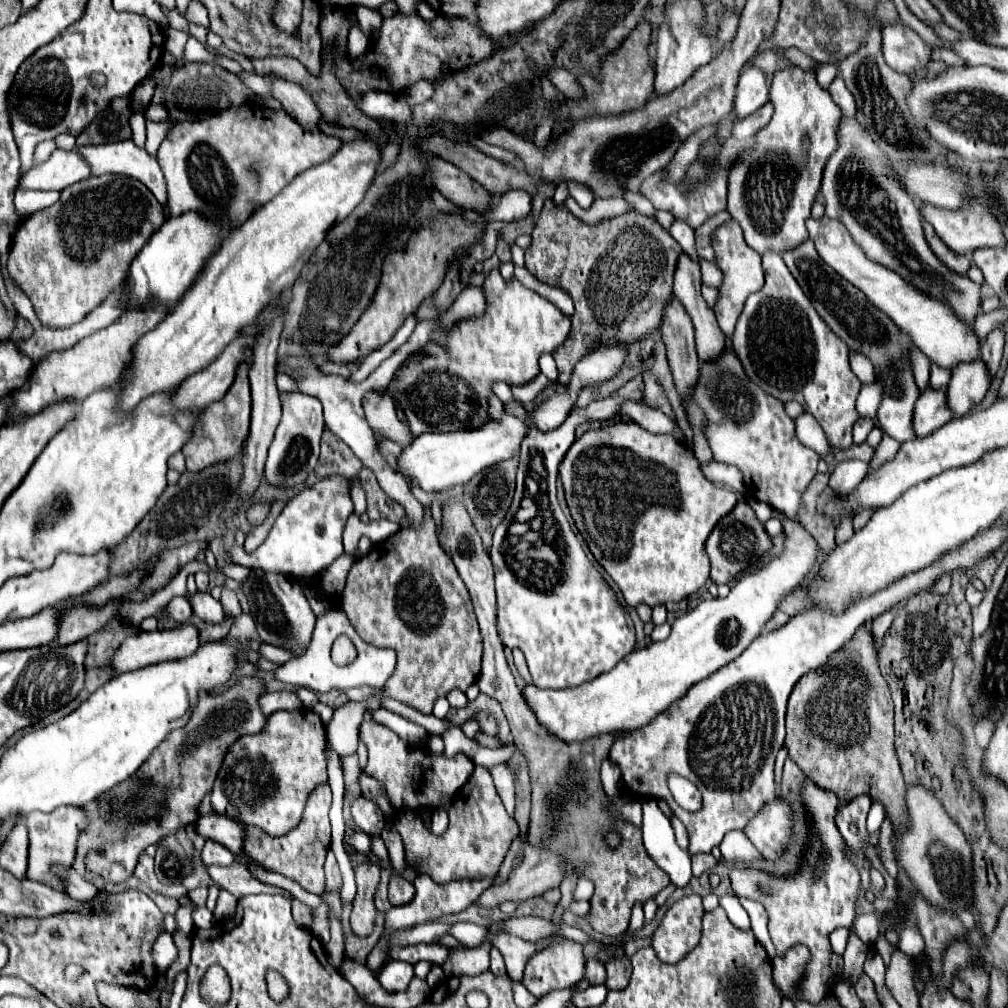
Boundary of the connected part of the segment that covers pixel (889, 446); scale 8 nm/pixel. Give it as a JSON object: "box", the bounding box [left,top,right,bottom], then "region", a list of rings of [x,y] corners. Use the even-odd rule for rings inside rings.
{"box":[869,432,901,472],"region":[[[883,432],[883,440],[881,440],[879,448],[875,450],[875,456],[873,456],[871,464],[869,464],[869,472],[873,472],[875,468],[879,468],[881,464],[885,464],[885,460],[889,460],[891,456],[895,456],[897,450],[899,450],[899,446],[901,446],[901,444],[899,444],[897,440],[893,440],[891,436],[887,436],[887,434]]]}

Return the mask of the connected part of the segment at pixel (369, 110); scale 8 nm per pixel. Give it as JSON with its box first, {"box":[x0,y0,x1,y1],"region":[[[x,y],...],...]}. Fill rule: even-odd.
{"box":[357,92,411,122],"region":[[[369,92],[357,102],[357,108],[377,120],[405,120],[411,122],[411,108],[405,96],[393,96],[385,92]]]}

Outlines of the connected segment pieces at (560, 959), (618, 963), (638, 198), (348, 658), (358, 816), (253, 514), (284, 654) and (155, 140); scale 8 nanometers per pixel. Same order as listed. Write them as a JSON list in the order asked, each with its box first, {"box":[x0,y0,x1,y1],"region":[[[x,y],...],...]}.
[{"box":[523,934,585,996],"region":[[[561,934],[553,936],[557,938],[557,944],[535,952],[525,964],[523,986],[533,996],[545,996],[547,992],[573,986],[585,976],[583,946]]]},{"box":[605,956,631,990],"region":[[[627,956],[615,958],[611,962],[607,962],[607,982],[605,986],[609,990],[625,990],[625,986],[629,984],[631,978],[631,962]]]},{"box":[623,189,656,218],"region":[[[625,189],[623,197],[626,201],[631,203],[639,213],[651,218],[655,215],[656,210],[652,207],[652,204],[648,200],[644,199],[642,195],[635,194],[632,191]]]},{"box":[337,636,357,664],"region":[[[339,636],[337,638],[337,664],[349,664],[353,662],[353,658],[357,658],[353,642],[347,636]]]},{"box":[351,796,385,834],"region":[[[359,796],[351,804],[351,816],[353,816],[353,820],[357,820],[361,830],[367,832],[367,834],[373,834],[373,832],[381,834],[381,830],[385,828],[383,812],[379,810],[379,806],[375,802],[371,802],[365,796]]]},{"box":[245,502,271,528],"region":[[[253,502],[253,504],[247,508],[245,516],[247,516],[249,524],[255,528],[255,526],[263,524],[263,520],[269,516],[269,512],[271,512],[271,502]]]},{"box":[259,644,293,666],"region":[[[263,644],[259,652],[261,652],[261,656],[265,656],[267,660],[271,660],[271,662],[275,662],[279,666],[293,658],[293,652],[291,650],[283,648],[283,646],[275,646],[275,644]]]},{"box":[145,116,175,156],"region":[[[170,116],[163,122],[147,122],[147,142],[145,142],[145,150],[147,154],[155,156],[157,148],[161,144],[161,140],[165,138],[165,132],[173,126],[175,121]]]}]

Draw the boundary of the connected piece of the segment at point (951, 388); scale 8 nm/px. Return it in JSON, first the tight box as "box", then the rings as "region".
{"box":[947,360,989,416],"region":[[[975,360],[973,364],[957,364],[951,370],[951,380],[947,384],[947,408],[951,414],[965,416],[969,414],[989,390],[989,376],[985,376],[985,364]]]}

